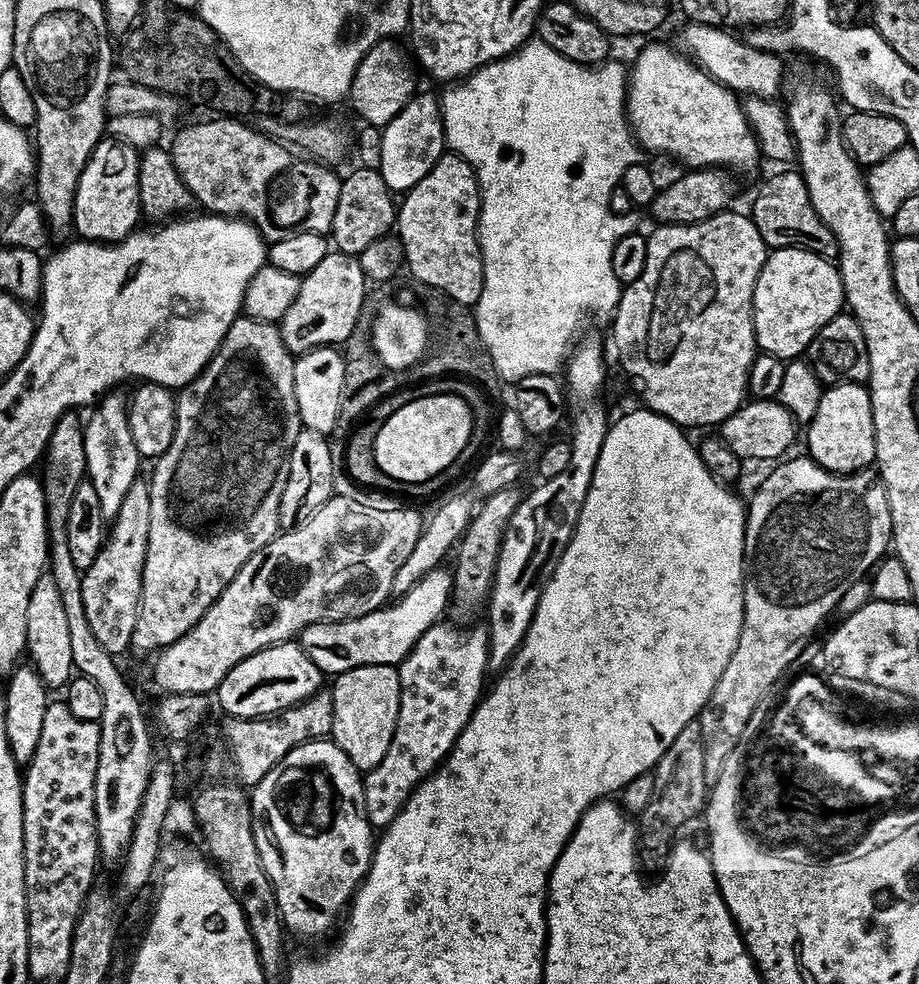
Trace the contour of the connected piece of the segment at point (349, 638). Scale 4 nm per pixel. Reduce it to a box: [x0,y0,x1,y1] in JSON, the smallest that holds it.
[298,567,446,674]

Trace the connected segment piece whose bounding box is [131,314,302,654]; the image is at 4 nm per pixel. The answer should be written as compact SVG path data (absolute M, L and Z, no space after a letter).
M243 314L226 330L218 350L210 358L210 362L190 383L184 385L175 393L175 414L173 441L166 452L154 460L151 465L152 476L148 480L150 490L150 534L146 546L146 558L142 570L142 590L140 591L140 609L134 626L131 647L140 652L155 654L161 648L170 646L182 634L186 634L200 621L202 614L226 590L226 586L236 577L238 565L245 564L253 554L261 552L265 546L281 531L278 518L278 506L282 500L282 490L286 490L288 477L288 459L292 453L294 442L302 430L298 402L294 398L294 366L296 365L293 353L282 342L280 329L276 324L267 324L261 320L252 320Z

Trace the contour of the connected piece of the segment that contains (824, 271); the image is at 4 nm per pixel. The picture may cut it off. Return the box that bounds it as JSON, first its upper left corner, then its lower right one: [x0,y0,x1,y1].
[752,248,845,362]

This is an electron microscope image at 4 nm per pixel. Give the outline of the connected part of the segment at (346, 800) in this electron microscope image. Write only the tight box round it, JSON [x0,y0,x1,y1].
[250,738,374,936]

